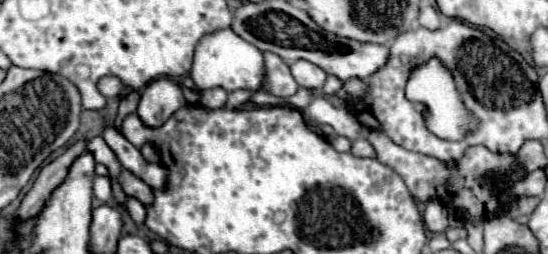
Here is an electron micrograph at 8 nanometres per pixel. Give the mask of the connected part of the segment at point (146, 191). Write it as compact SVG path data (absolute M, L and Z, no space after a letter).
M121 171L119 173L119 185L123 187L125 195L131 195L131 197L137 197L139 201L143 201L145 207L149 207L153 203L153 193L151 193L151 187L147 183L143 183L137 175L129 173L129 171Z

